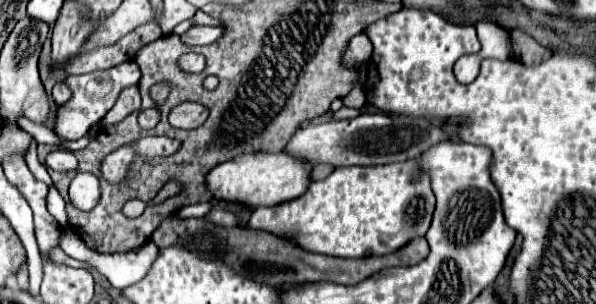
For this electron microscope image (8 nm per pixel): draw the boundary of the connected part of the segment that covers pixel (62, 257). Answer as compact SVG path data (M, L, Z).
M53 248L51 252L49 252L49 258L53 260L53 262L57 262L57 264L65 264L65 266L75 266L75 268L89 268L87 264L83 264L83 262L77 262L77 260L73 260L73 258L69 258L63 250L59 250L59 248Z

